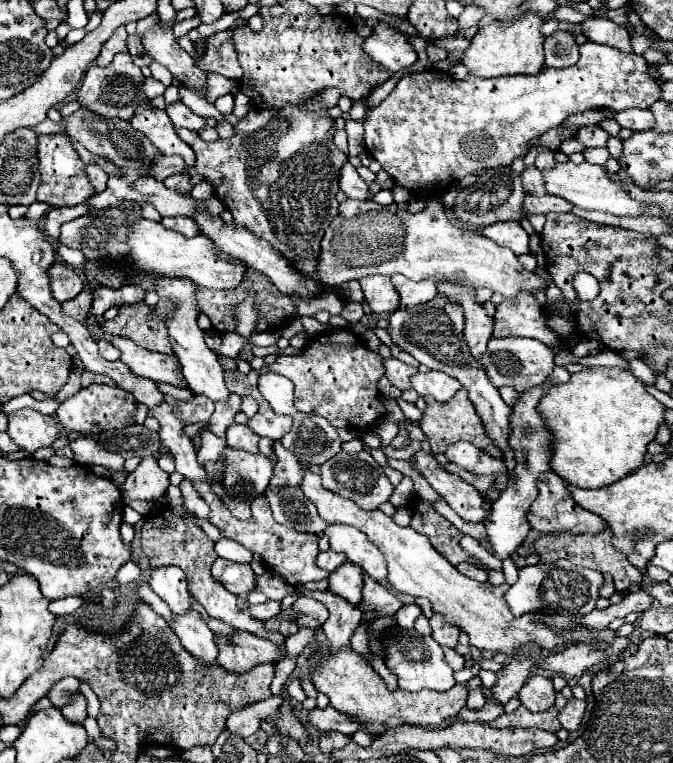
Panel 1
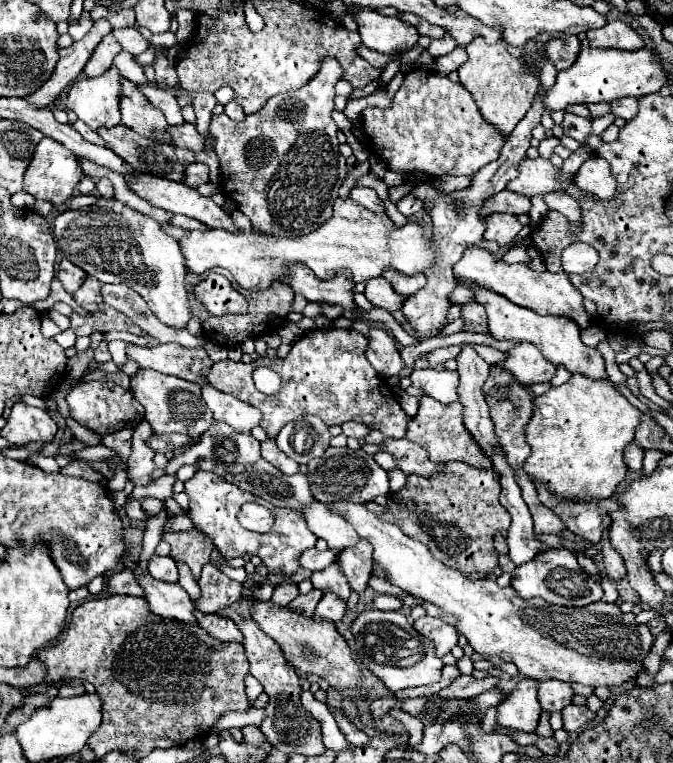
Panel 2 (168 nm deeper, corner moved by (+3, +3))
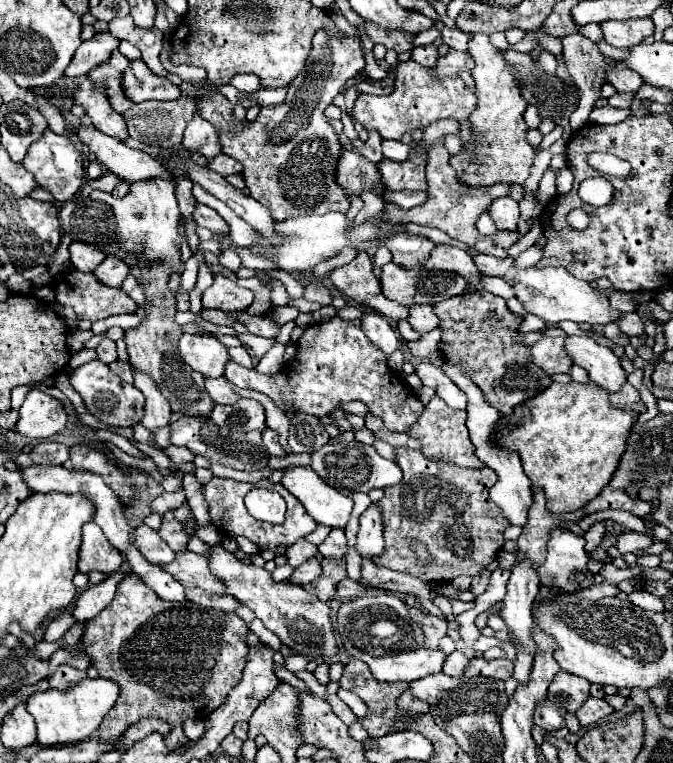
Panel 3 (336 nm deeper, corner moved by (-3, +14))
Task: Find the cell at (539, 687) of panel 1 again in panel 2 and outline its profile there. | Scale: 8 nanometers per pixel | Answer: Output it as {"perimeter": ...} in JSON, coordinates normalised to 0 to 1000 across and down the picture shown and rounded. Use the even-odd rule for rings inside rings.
{"perimeter":[[[810,891],[801,894],[801,920],[813,933],[834,933],[842,923],[851,923],[851,902],[842,894]]]}

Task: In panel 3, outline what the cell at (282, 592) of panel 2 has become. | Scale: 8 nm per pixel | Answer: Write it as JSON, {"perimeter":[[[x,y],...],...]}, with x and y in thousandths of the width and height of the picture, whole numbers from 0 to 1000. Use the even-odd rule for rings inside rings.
{"perimeter":[[[465,730],[465,733],[453,735],[450,740],[444,740],[444,743],[435,748],[435,754],[429,756],[429,764],[456,767],[456,764],[468,761],[474,754],[477,754],[477,740],[474,740],[474,735]]]}

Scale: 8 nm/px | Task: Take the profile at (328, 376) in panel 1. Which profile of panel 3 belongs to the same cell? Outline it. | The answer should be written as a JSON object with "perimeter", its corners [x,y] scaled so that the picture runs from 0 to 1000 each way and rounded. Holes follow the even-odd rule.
{"perimeter":[[[495,415],[453,431],[441,447],[441,468],[406,491],[391,491],[379,481],[367,484],[349,473],[337,473],[334,494],[355,510],[379,510],[397,518],[421,541],[453,539],[483,547],[519,526],[539,526],[548,541],[569,549],[581,565],[605,565],[626,544],[629,528],[605,510],[575,478],[575,468],[548,450],[536,431],[536,421],[513,421]]]}

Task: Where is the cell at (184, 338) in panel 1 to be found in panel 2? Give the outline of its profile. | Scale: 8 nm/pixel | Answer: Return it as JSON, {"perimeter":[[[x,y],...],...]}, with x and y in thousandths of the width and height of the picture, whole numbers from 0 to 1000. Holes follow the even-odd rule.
{"perimeter":[[[144,262],[144,267],[132,273],[91,278],[82,286],[79,307],[91,333],[123,351],[132,362],[162,372],[195,375],[215,391],[224,409],[242,425],[275,430],[284,417],[275,380],[275,338],[263,315],[248,309],[236,291],[177,262]]]}

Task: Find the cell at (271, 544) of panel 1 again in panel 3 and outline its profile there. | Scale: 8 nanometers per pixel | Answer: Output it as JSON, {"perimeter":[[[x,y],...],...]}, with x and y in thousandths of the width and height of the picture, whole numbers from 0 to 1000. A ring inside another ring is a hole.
{"perimeter":[[[314,625],[314,630],[302,633],[299,636],[302,641],[302,651],[311,662],[311,678],[314,678],[314,685],[334,701],[346,701],[346,704],[367,704],[370,709],[376,709],[388,722],[412,722],[415,714],[423,714],[423,717],[432,717],[435,712],[441,712],[447,704],[459,701],[468,696],[471,685],[465,683],[465,678],[456,675],[453,664],[447,662],[447,657],[441,651],[435,651],[418,633],[403,633],[400,628],[388,628],[382,636],[379,633],[358,633],[358,630],[349,630],[349,628],[334,628],[334,625]],[[367,638],[394,638],[394,641],[406,641],[412,646],[418,646],[418,651],[426,657],[426,675],[423,675],[423,685],[421,688],[403,688],[403,685],[391,685],[391,683],[382,683],[376,680],[364,662],[361,662],[361,651],[367,649]]]}

